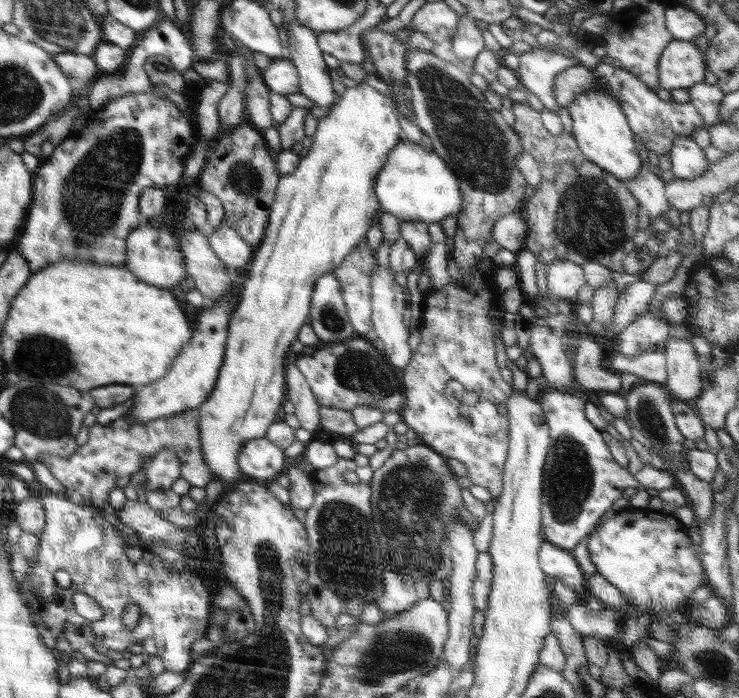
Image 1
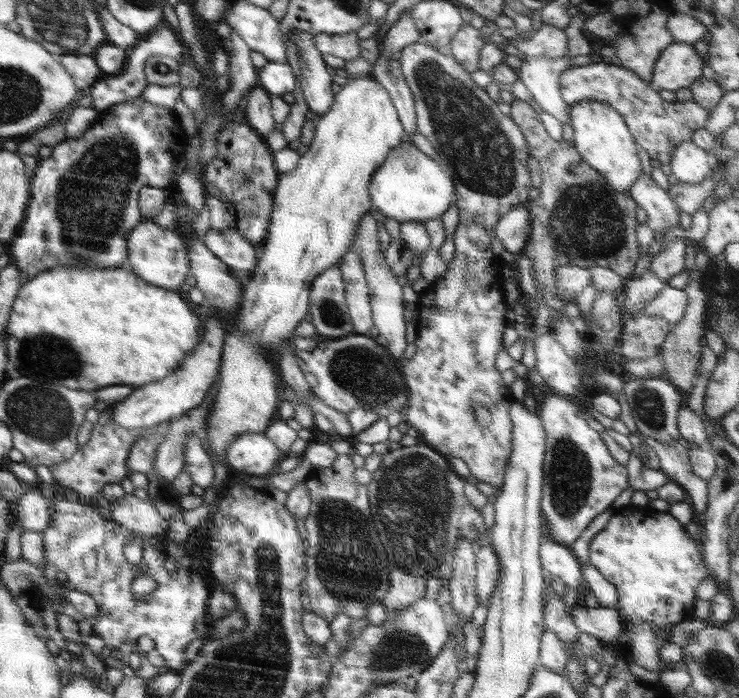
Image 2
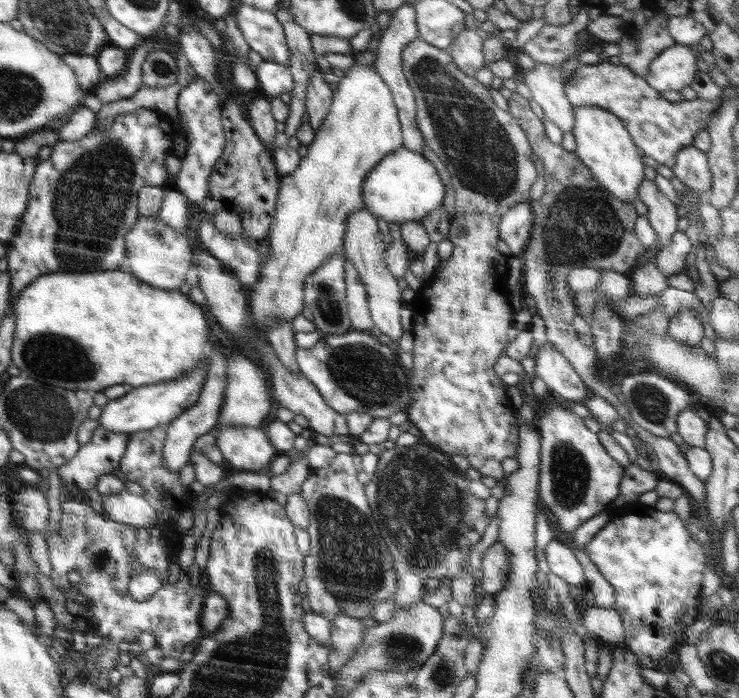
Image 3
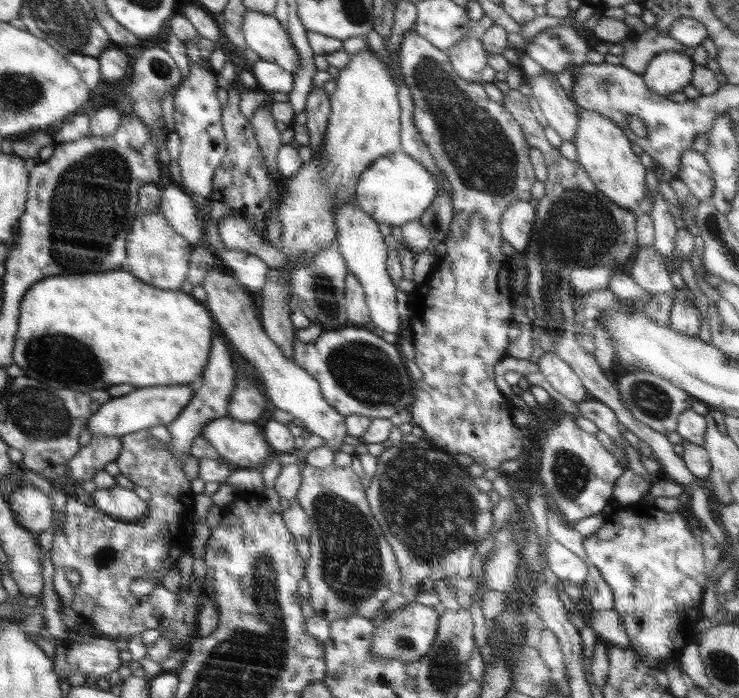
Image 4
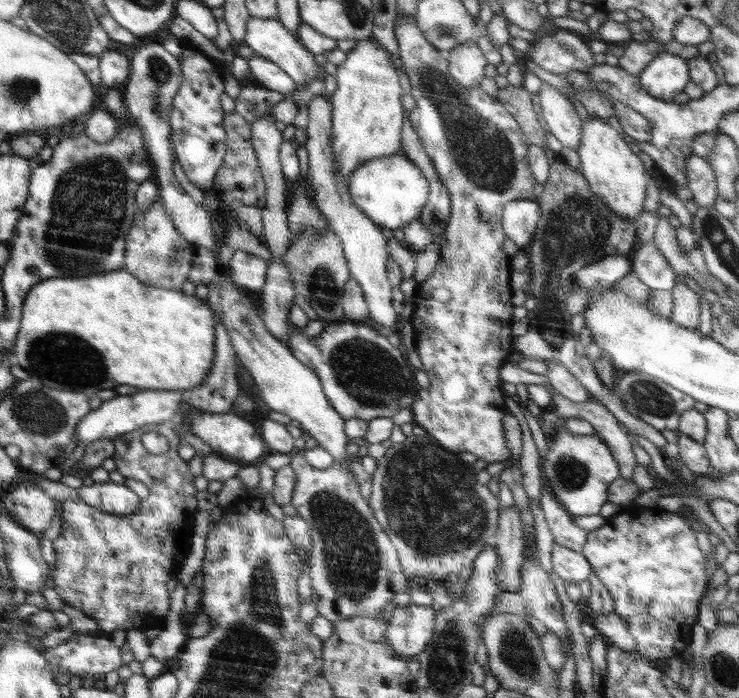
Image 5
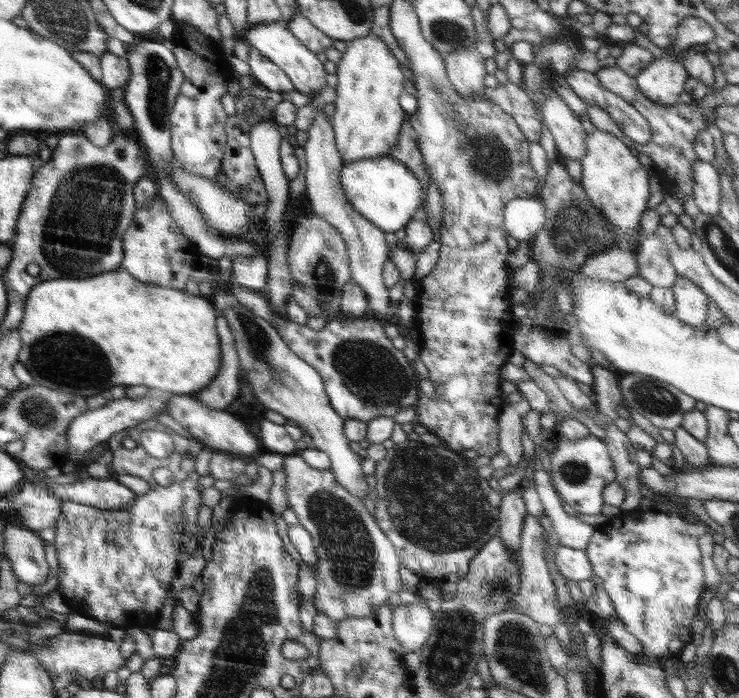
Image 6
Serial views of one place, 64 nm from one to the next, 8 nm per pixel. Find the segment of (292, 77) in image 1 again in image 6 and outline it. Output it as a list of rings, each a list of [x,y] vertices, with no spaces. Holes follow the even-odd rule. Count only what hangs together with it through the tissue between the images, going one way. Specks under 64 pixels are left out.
[[[251,48],[247,63],[251,68],[251,77],[257,85],[274,90],[276,92],[288,93],[294,89],[291,79],[277,64],[262,56],[258,50]]]

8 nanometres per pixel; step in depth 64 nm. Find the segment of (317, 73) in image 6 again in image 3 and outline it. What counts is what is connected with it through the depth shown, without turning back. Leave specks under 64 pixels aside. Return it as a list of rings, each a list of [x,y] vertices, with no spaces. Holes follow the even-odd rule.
[[[236,3],[234,20],[249,47],[268,61],[289,67],[290,50],[282,24],[274,11],[258,9],[248,3]]]

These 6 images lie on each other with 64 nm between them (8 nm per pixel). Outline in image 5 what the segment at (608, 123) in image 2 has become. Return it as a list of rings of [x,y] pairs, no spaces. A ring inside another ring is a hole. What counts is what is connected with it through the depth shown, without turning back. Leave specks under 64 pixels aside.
[[[588,118],[588,122],[581,127],[582,136],[579,148],[580,171],[586,177],[590,189],[598,195],[608,207],[617,215],[633,220],[644,212],[643,203],[646,197],[646,185],[649,182],[649,171],[643,162],[630,150],[612,126],[600,118]]]

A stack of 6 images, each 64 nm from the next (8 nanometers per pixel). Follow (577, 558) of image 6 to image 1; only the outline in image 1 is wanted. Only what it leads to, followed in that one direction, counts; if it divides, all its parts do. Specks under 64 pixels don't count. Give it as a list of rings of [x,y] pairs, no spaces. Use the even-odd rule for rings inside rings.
[[[543,541],[539,548],[539,566],[545,576],[556,578],[575,592],[581,592],[585,577],[571,551]]]

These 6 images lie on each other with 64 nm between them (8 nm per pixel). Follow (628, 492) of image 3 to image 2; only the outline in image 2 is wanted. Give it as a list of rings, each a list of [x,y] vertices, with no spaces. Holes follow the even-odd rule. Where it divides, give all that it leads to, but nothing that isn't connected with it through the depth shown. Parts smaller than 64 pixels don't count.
[[[637,452],[629,453],[628,464],[625,465],[628,473],[628,487],[636,490],[656,490],[660,486],[664,486],[666,482],[671,482],[670,477],[656,467],[644,465],[637,455]]]

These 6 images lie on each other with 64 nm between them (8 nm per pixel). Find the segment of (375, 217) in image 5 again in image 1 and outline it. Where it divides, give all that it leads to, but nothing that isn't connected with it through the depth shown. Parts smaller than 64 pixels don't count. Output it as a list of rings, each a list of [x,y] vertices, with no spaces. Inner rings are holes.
[[[402,139],[390,152],[387,162],[376,176],[374,196],[380,203],[381,211],[396,216],[402,222],[420,221],[428,223],[440,223],[446,218],[458,215],[462,209],[462,191],[458,186],[458,177],[447,163],[431,148],[422,148],[418,144]]]

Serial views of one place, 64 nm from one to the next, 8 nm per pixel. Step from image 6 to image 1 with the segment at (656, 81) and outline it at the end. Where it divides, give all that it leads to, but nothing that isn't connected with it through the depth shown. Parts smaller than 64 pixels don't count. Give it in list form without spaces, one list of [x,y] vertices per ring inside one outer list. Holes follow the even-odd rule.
[[[674,39],[662,51],[658,62],[659,87],[668,91],[689,89],[705,82],[707,62],[693,41]]]

